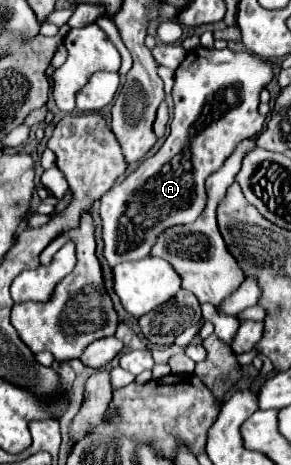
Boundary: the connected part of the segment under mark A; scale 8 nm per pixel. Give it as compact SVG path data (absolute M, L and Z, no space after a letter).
M195 48L191 50L181 66L175 70L175 86L173 86L173 120L171 130L159 152L151 158L145 158L137 170L133 170L123 182L115 184L101 198L101 226L103 226L103 256L109 266L117 266L119 262L143 260L149 256L149 248L153 240L161 234L161 230L193 222L201 210L205 208L205 178L217 172L223 162L235 152L241 140L255 138L265 128L265 116L259 114L259 92L273 78L271 64L261 60L259 56L247 54L243 50L235 52L231 48L215 50L215 48Z

